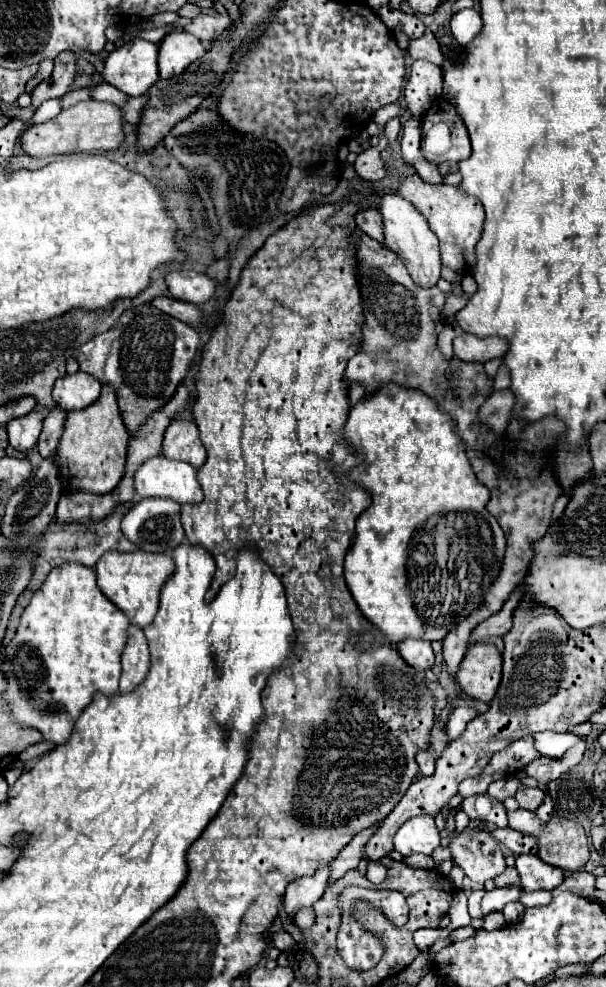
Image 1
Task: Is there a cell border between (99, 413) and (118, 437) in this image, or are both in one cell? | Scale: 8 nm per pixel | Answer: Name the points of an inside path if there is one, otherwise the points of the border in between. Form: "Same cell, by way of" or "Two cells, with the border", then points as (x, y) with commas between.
Same cell, by way of (105, 436)

